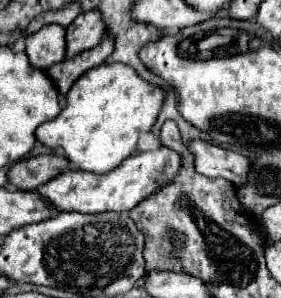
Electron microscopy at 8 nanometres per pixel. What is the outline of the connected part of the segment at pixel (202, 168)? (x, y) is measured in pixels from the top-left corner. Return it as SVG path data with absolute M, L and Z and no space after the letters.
M202 140L188 142L196 170L210 178L224 178L232 182L234 186L244 186L248 180L248 172L252 168L250 160L242 154L236 154L232 150L220 148L216 144L208 144Z

